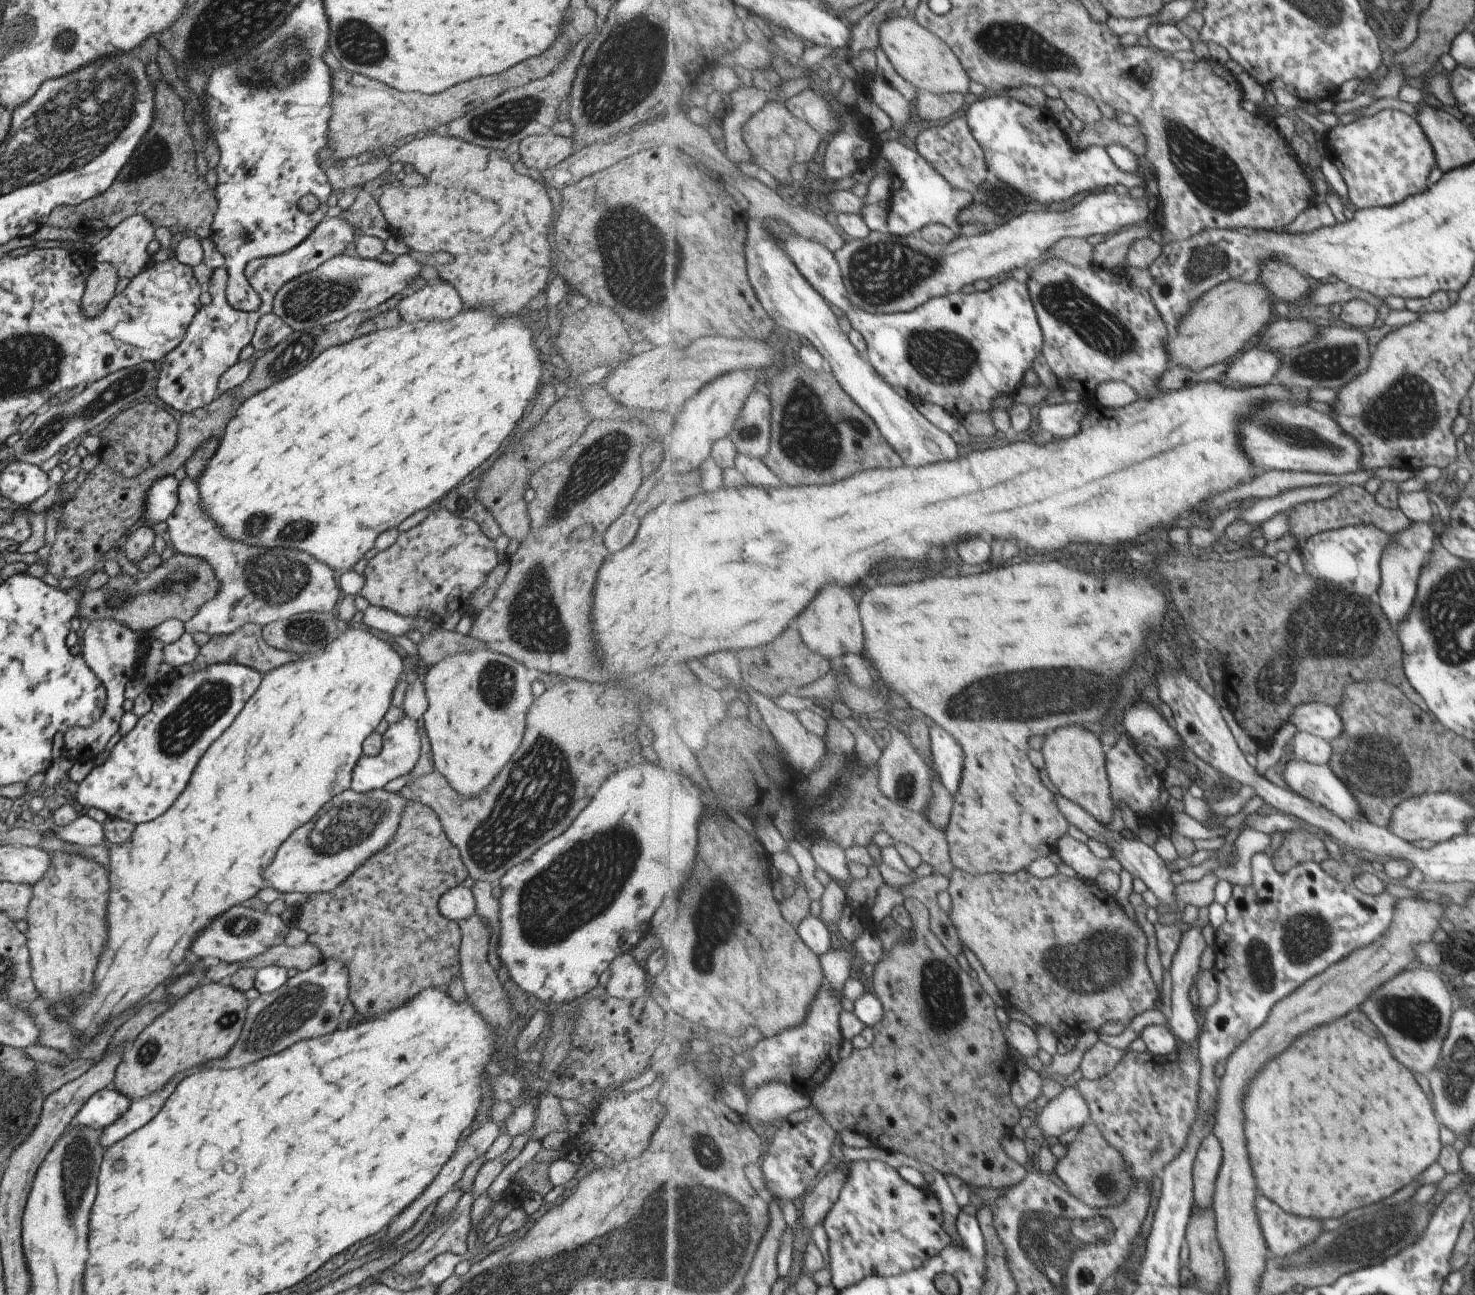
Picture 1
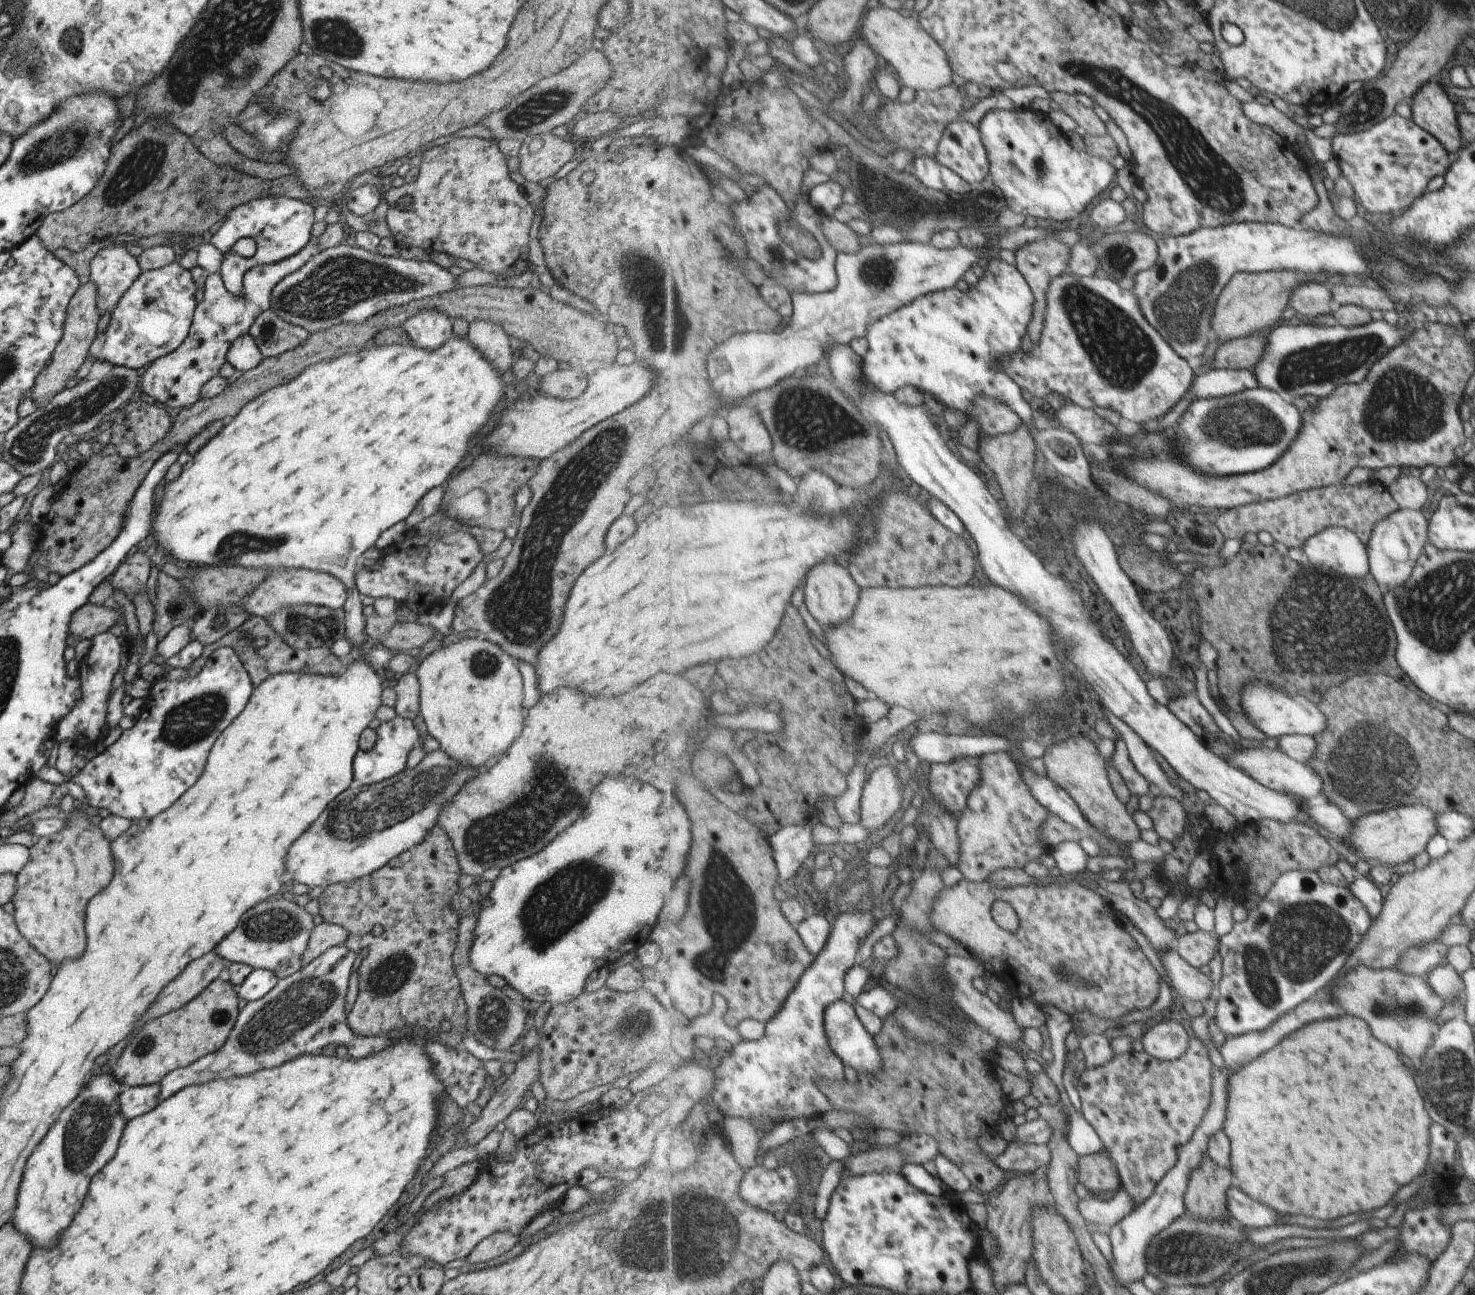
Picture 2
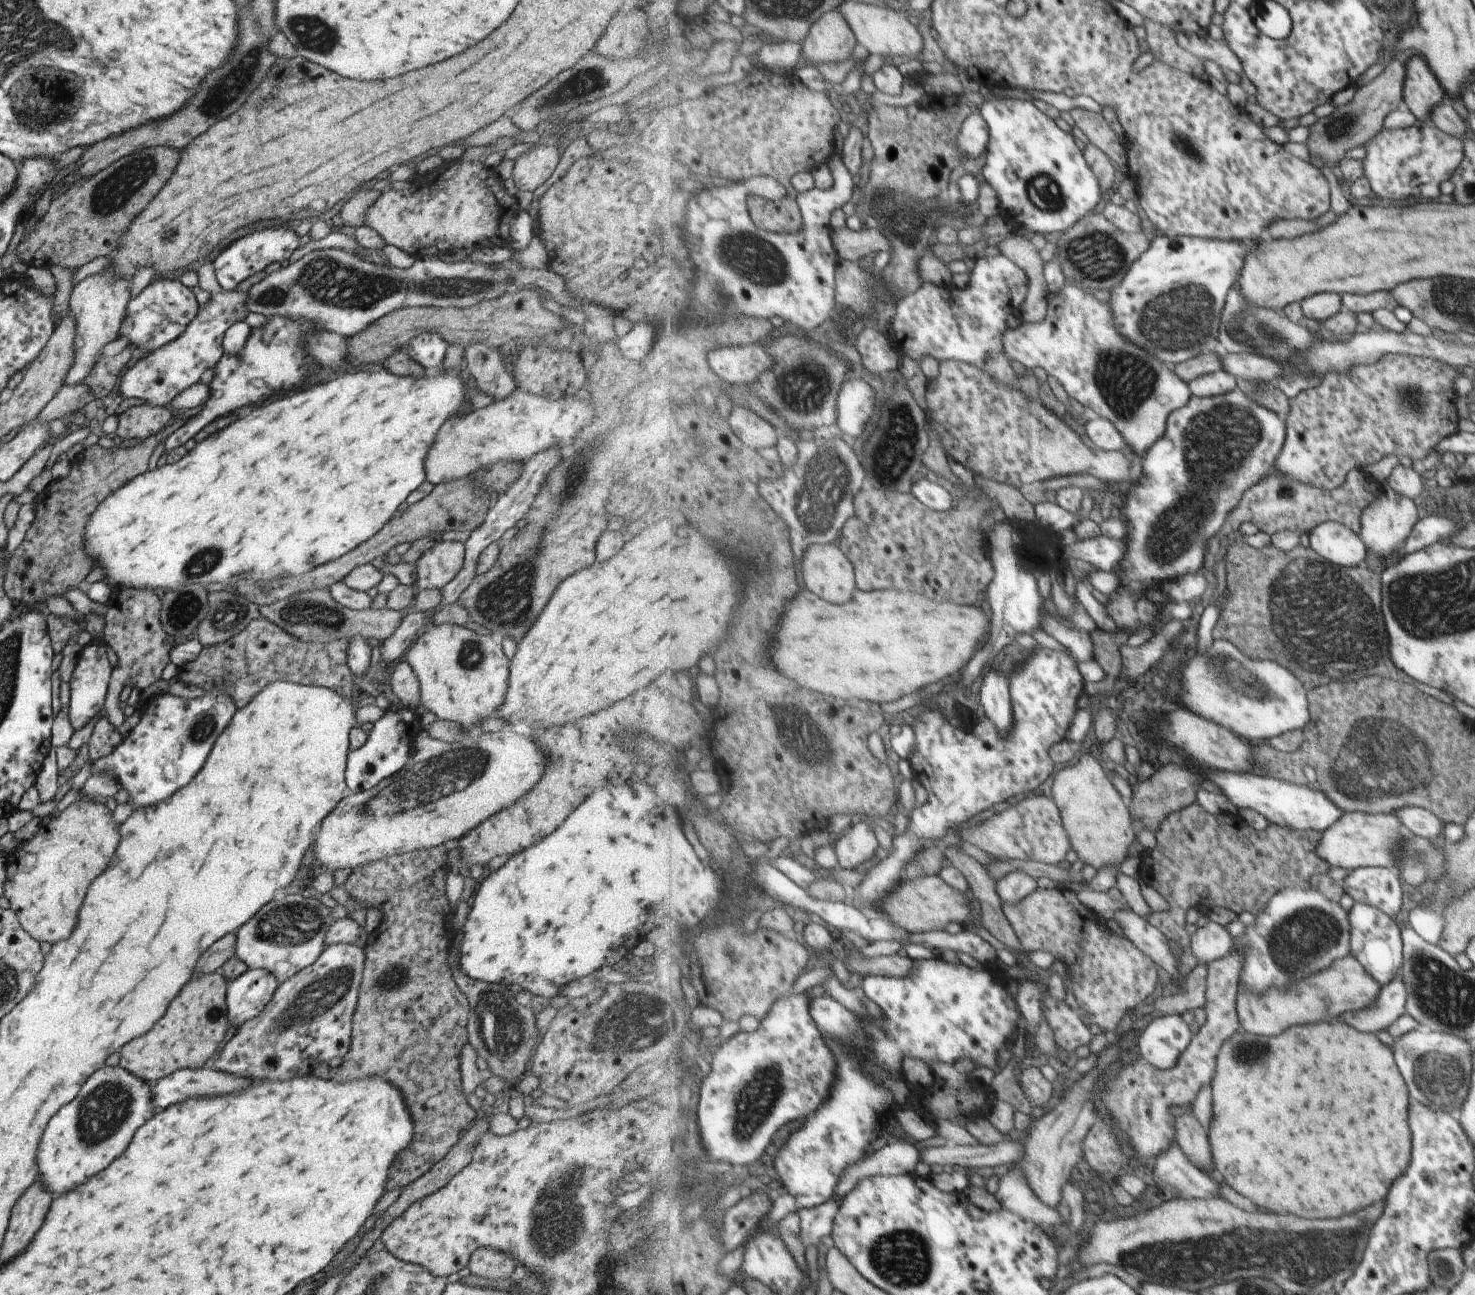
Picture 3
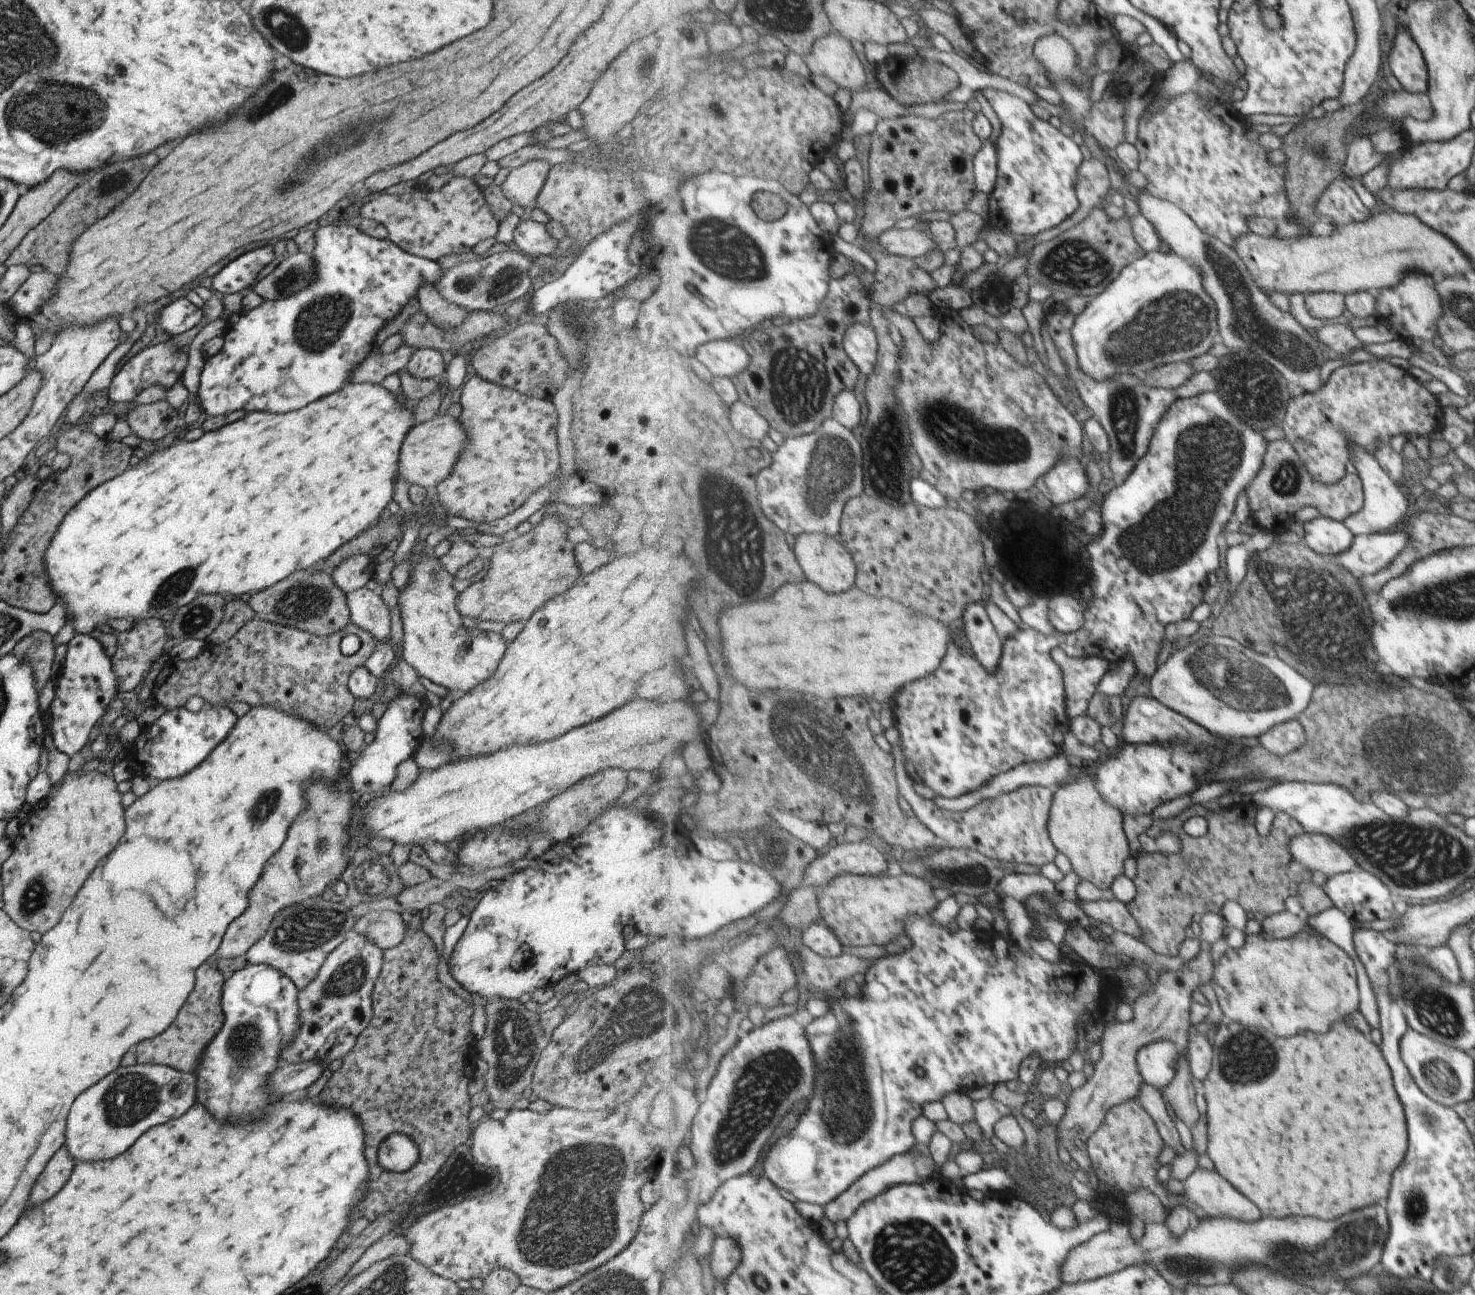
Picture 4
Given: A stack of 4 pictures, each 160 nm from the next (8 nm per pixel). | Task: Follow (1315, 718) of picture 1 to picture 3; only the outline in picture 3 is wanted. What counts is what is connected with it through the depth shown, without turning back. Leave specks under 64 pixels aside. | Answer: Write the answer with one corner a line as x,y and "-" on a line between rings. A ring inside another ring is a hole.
1215,640
1208,654
1191,653
1189,660
1182,664
1184,678
1178,679
1178,684
1184,684
1180,700
1186,709
1218,722
1246,741
1270,742
1288,732
1306,730
1313,722
1306,684
1286,670
1286,666
1280,666
1280,662
1254,662
1250,656
1246,658
1240,648
1244,647
1235,646
1230,640
-
1244,668
1250,670
1250,674
1244,674

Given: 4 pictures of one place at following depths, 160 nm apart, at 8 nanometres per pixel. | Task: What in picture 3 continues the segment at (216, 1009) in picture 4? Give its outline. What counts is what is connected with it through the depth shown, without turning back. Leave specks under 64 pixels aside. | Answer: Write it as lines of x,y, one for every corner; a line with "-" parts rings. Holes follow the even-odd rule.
222,972
192,976
184,989
170,1002
170,1008
154,1028
122,1048
122,1069
136,1078
154,1083
183,1069
200,1069
212,1061
229,1028
226,1003
228,982

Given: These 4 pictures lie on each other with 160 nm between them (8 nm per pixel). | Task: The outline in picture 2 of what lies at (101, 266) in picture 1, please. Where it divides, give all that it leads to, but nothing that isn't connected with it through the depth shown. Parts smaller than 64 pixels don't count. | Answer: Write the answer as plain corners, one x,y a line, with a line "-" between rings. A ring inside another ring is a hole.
90,281
81,286
70,299
62,338
56,345
53,357
49,360
49,365
38,374
38,378
34,381
33,388
30,390
30,397
35,405
48,404
56,393
71,385
77,370
89,356
91,344
97,336
97,324
100,319
100,314
97,311
96,295
97,288
94,286
93,281

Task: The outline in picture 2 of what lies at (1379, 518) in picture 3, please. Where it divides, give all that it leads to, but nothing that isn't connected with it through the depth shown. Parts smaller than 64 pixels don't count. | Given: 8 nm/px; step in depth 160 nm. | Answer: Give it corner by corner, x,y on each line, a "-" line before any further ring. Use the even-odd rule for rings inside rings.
1399,508
1396,513
1378,521
1372,536
1365,541
1369,558
1369,574
1377,581
1382,592
1403,585
1411,575
1415,562
1427,543
1427,514
1421,510

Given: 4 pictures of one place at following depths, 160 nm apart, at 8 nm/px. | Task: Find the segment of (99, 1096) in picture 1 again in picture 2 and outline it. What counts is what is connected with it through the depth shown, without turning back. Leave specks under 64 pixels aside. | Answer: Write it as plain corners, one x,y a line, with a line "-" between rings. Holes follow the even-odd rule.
159,1084
138,1085
123,1090
119,1096
119,1105
127,1121
142,1116
158,1106
158,1103
161,1102
159,1099

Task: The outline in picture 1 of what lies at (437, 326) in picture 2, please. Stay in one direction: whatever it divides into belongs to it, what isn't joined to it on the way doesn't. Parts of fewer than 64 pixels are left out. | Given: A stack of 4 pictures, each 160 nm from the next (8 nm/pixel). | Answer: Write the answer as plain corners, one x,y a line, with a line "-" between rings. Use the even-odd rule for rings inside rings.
442,280
428,284
418,292
405,291
402,298
396,309
407,323
439,323
454,318
464,310
458,291

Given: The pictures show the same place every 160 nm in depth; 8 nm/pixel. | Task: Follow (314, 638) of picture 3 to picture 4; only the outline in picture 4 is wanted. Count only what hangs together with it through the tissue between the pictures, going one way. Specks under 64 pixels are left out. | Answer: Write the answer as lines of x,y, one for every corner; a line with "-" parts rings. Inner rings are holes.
313,568
294,572
266,591
252,594
247,604
254,610
257,619
298,628
320,637
344,630
352,622
346,593
336,586
331,576

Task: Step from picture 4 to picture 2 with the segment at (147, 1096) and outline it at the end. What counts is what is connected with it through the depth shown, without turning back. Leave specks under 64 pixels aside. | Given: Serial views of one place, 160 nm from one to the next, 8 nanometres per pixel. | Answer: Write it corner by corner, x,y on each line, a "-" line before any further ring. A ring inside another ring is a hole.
100,1073
96,1078
92,1078
86,1086
81,1088
80,1094
64,1107
60,1116
50,1126
28,1158
24,1176
22,1176
22,1184
20,1184
18,1206
14,1210
12,1222
14,1222
15,1229
29,1238
32,1249
38,1247
48,1250
50,1247
56,1246
61,1234
65,1233
73,1221
74,1215
81,1208
93,1176
98,1174
117,1153
123,1130
128,1124
119,1105
119,1096
124,1089
125,1087
114,1078
113,1074

